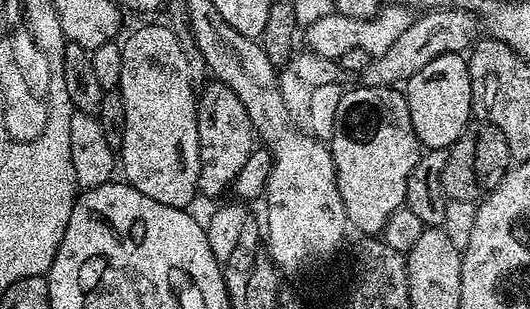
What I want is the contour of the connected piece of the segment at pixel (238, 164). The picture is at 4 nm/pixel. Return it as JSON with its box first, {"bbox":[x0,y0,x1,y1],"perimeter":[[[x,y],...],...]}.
{"bbox":[197,81,255,199],"perimeter":[[[209,81],[197,95],[197,128],[201,162],[197,189],[202,196],[213,199],[224,191],[228,192],[239,169],[247,165],[247,157],[251,157],[255,149],[253,122],[251,117],[247,117],[247,109],[243,109],[243,101],[239,101],[227,85]]]}

